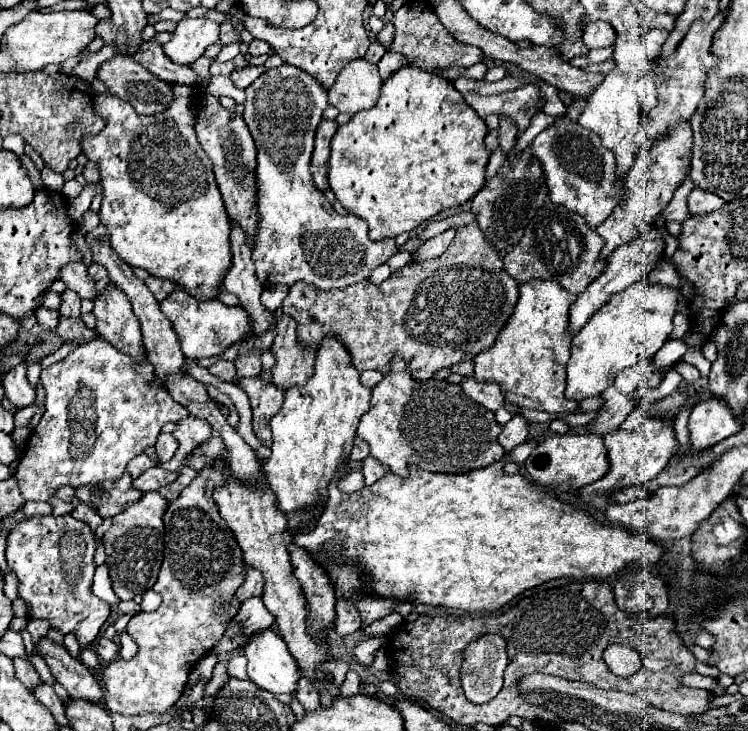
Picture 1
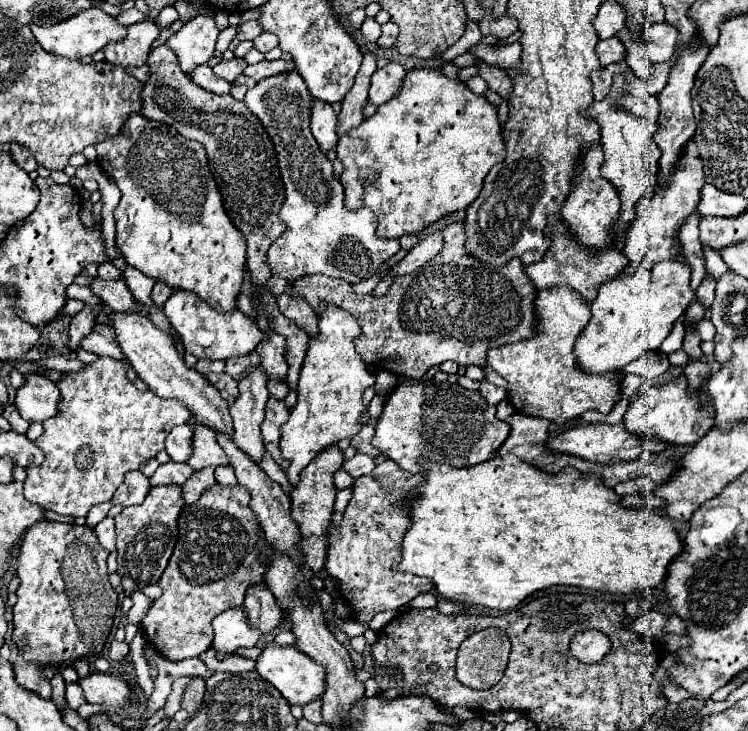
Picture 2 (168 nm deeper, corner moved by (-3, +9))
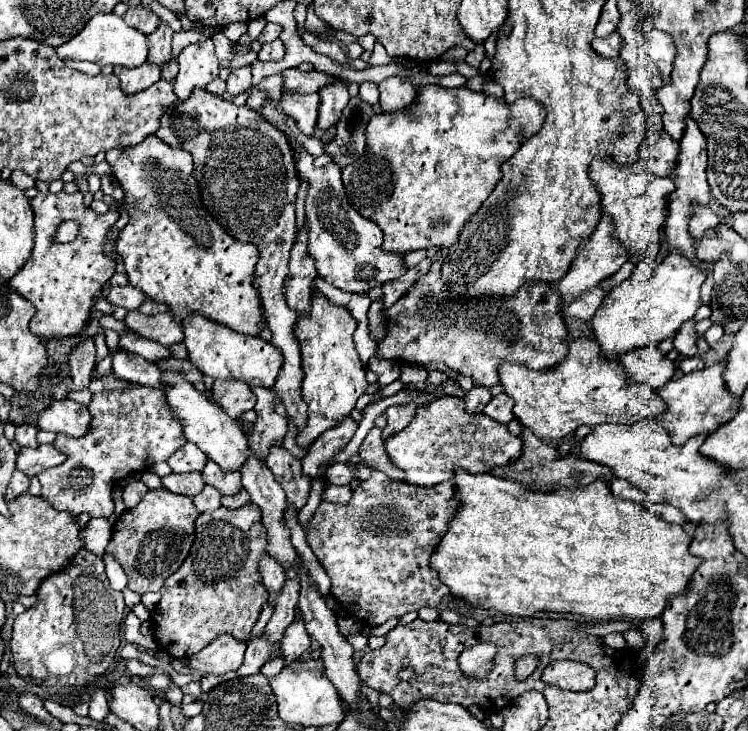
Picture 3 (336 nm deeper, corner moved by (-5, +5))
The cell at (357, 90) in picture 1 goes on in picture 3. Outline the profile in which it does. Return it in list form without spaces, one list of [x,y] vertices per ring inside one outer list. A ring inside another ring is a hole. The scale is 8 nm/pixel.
[[[401,76],[387,78],[379,84],[379,104],[383,112],[407,110],[417,102],[417,88]]]

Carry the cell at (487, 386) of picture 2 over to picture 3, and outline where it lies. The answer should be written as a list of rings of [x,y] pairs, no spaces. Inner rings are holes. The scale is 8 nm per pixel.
[[[503,392],[499,396],[495,396],[483,410],[489,418],[493,418],[495,422],[499,422],[507,426],[513,420],[513,400],[509,400],[509,396]]]

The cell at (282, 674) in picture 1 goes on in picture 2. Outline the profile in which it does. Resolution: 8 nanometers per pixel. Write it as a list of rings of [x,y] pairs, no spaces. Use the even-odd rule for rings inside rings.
[[[267,642],[263,652],[259,654],[259,658],[255,660],[255,670],[261,674],[261,678],[271,682],[287,698],[289,704],[305,706],[315,696],[321,696],[325,690],[323,666],[313,662],[311,658],[307,658],[303,652],[299,652],[293,646],[277,646],[275,642]]]

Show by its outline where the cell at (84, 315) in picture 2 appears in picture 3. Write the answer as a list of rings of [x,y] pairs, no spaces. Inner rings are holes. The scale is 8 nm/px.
[[[85,338],[69,356],[69,368],[71,368],[71,378],[73,378],[75,390],[89,388],[95,366],[97,366],[97,356],[95,356],[93,340]]]

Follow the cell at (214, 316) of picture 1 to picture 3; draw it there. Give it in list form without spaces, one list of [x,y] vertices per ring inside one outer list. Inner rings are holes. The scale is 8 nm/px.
[[[191,316],[183,320],[185,332],[185,346],[189,350],[189,360],[213,380],[243,380],[249,386],[263,386],[273,388],[277,374],[281,370],[281,350],[277,350],[271,342],[263,338],[253,338],[239,334],[227,326],[219,326],[207,318]]]

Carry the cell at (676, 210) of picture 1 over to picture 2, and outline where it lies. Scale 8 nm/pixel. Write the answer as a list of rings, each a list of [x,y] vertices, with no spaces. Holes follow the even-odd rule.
[[[695,210],[691,212],[681,230],[679,230],[679,242],[681,242],[681,250],[693,270],[693,276],[691,276],[691,288],[697,288],[705,276],[705,258],[703,258],[703,244],[699,240],[699,220],[701,220],[701,214]]]

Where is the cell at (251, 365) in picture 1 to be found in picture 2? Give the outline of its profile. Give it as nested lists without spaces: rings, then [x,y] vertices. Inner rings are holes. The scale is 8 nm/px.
[[[251,366],[251,370],[247,370],[247,378],[239,382],[239,398],[229,408],[235,428],[233,440],[255,462],[259,462],[265,452],[259,430],[259,424],[265,418],[265,402],[269,398],[265,384],[267,380],[263,378],[263,366]]]

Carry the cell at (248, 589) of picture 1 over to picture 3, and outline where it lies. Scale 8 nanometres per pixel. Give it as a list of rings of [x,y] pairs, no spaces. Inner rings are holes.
[[[265,636],[251,640],[247,644],[247,652],[245,652],[245,662],[243,666],[237,670],[237,676],[251,676],[251,674],[259,674],[259,670],[263,668],[263,664],[267,662],[269,654],[271,654],[271,644],[265,640]]]

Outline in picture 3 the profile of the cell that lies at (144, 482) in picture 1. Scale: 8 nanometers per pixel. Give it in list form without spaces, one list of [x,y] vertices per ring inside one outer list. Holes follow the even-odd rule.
[[[199,472],[169,474],[169,476],[161,478],[161,480],[163,480],[163,486],[169,488],[171,492],[183,494],[183,496],[189,496],[189,498],[197,496],[197,494],[203,490],[203,486],[205,486],[205,482],[203,482],[203,478],[201,478]]]

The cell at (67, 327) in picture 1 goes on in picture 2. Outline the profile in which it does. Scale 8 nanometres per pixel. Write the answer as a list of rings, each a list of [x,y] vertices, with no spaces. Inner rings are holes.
[[[95,324],[91,334],[87,334],[87,338],[83,338],[81,348],[89,350],[89,352],[95,352],[99,356],[123,358],[123,352],[119,350],[119,344],[115,342],[113,328],[109,328],[107,324]]]

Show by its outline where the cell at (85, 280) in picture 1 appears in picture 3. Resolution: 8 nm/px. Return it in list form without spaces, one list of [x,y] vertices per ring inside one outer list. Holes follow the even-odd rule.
[[[133,310],[133,312],[127,312],[125,324],[139,336],[155,340],[163,346],[181,344],[185,338],[181,324],[169,312],[157,314],[157,316],[143,316],[137,310]]]

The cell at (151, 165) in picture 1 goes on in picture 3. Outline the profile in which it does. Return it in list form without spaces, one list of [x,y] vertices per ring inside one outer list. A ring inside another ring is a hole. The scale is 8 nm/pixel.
[[[147,136],[141,144],[129,146],[129,150],[109,150],[107,162],[113,168],[113,176],[125,190],[125,206],[131,216],[129,224],[117,240],[117,254],[123,258],[129,284],[141,290],[147,298],[167,304],[173,312],[173,318],[179,322],[187,316],[201,314],[235,332],[259,336],[261,328],[265,326],[265,316],[261,314],[261,298],[257,294],[257,286],[253,286],[255,264],[259,258],[257,248],[253,244],[241,244],[231,238],[207,214],[201,204],[197,182],[191,174],[193,160],[189,152],[171,148],[157,136]]]

